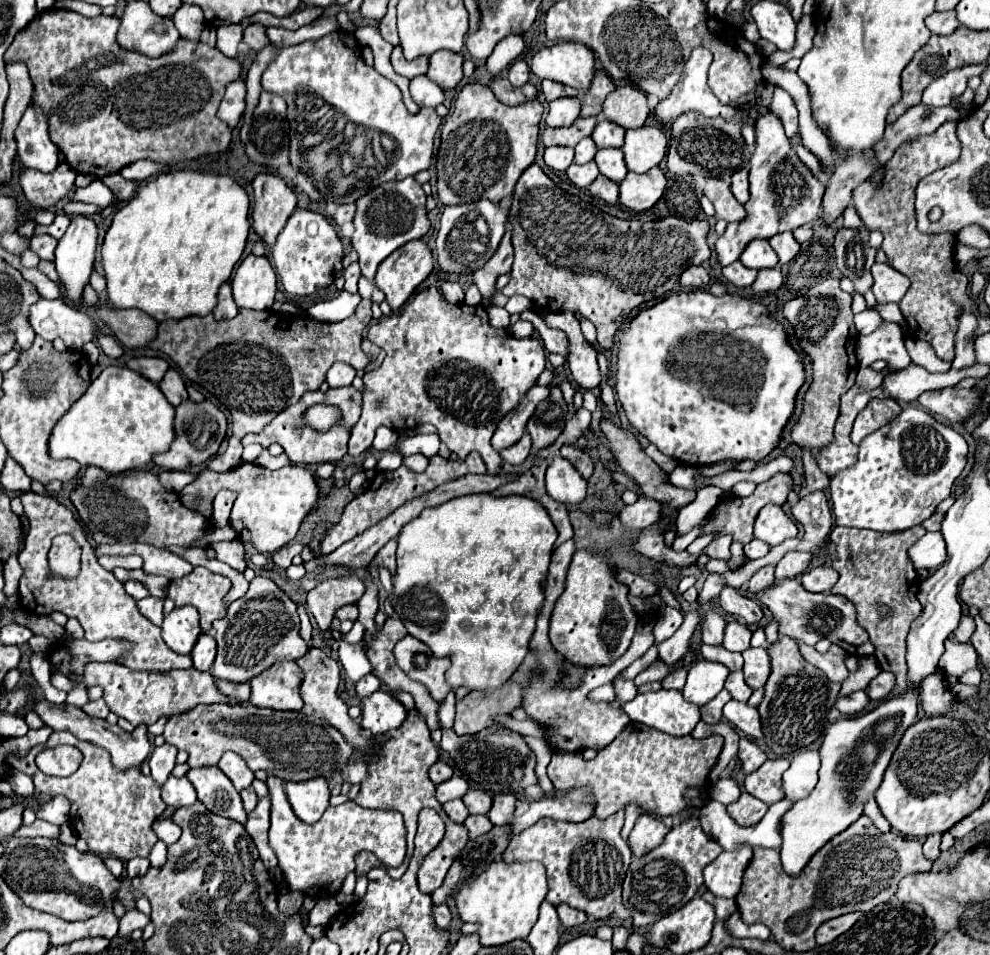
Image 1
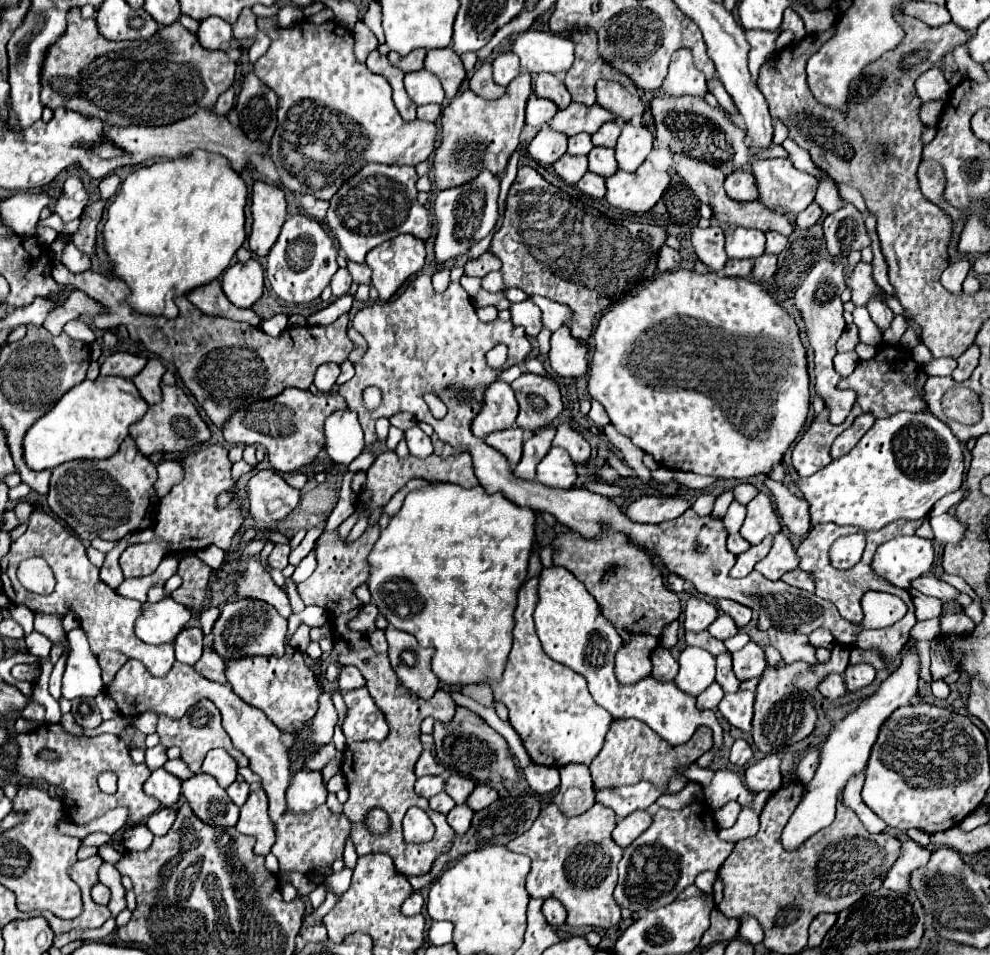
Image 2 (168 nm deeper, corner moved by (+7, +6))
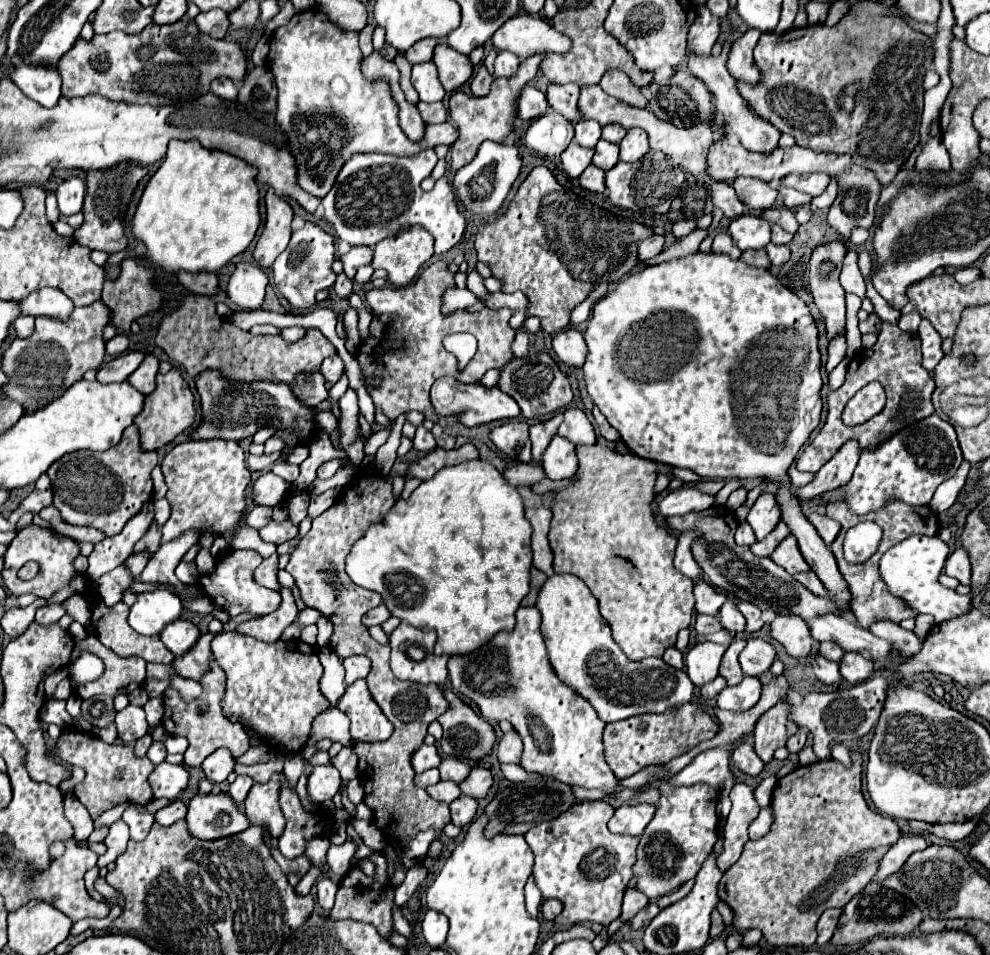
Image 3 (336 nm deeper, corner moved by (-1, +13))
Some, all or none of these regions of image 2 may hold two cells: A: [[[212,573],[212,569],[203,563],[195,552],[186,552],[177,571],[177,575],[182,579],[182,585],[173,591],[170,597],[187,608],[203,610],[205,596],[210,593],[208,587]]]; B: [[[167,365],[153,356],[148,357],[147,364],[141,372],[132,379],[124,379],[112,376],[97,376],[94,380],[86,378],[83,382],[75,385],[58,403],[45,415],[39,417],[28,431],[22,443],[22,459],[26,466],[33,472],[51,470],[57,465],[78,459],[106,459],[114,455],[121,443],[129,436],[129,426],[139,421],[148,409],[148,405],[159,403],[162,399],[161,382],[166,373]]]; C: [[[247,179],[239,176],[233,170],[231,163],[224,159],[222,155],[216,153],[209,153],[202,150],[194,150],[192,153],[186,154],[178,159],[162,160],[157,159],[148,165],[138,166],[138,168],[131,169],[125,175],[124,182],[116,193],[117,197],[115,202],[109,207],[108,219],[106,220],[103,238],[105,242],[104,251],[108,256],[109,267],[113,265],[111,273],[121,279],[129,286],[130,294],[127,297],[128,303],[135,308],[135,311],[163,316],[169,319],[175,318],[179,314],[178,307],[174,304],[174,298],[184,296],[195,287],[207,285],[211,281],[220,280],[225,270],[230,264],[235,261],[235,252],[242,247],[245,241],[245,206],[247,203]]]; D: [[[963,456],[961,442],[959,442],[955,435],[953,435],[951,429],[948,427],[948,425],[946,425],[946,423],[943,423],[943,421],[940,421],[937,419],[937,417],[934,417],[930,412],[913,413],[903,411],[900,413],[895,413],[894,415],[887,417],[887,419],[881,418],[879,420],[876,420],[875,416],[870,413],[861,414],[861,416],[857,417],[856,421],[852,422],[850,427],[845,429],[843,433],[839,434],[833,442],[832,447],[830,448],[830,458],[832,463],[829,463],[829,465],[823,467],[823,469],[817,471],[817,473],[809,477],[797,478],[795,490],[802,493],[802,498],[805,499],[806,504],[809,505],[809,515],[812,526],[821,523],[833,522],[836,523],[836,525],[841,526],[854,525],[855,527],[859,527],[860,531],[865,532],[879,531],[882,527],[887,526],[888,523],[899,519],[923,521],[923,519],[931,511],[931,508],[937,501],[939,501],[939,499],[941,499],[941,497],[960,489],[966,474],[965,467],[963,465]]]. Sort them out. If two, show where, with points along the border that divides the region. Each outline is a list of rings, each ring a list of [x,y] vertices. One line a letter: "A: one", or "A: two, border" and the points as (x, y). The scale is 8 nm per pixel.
A: one
B: two, border (131, 379), (140, 396), (148, 404)
C: one
D: two, border (875, 419), (874, 423), (849, 452), (832, 462)

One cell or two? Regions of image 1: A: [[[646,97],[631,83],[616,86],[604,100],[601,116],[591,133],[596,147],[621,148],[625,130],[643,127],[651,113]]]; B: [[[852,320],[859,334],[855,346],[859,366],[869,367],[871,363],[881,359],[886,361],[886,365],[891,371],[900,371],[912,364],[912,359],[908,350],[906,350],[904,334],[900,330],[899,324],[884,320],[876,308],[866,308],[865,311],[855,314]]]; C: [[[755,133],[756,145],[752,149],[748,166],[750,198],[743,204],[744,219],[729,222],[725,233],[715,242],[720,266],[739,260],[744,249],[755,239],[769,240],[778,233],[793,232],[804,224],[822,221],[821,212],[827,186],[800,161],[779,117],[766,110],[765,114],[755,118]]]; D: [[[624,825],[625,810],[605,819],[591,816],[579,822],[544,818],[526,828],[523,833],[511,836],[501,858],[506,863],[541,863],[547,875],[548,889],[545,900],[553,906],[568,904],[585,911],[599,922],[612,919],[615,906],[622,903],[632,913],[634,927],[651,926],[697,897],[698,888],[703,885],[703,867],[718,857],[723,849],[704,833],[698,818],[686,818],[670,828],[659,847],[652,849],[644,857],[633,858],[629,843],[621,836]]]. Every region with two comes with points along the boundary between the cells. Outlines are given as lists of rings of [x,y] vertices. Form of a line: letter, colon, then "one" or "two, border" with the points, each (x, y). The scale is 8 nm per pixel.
A: two, border (600, 117), (619, 124), (624, 130)
B: two, border (887, 322), (871, 332), (859, 336)
C: one
D: two, border (632, 857), (622, 882), (621, 902)

